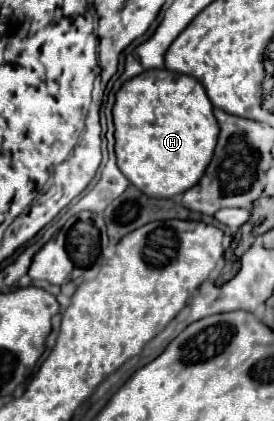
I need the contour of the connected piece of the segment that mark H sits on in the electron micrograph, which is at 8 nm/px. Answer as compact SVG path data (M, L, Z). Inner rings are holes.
M151 69L123 83L115 95L113 123L117 165L149 197L175 197L193 187L205 173L219 135L203 85L169 69Z

